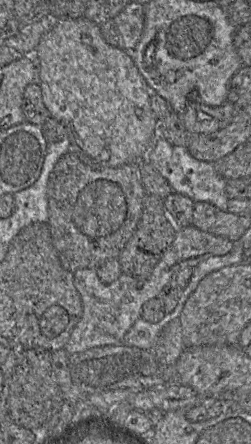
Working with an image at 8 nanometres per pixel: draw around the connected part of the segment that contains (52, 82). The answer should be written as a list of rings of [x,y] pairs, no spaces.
[[[84,17],[78,19],[56,19],[51,29],[41,37],[33,54],[37,67],[37,83],[41,88],[43,103],[49,111],[50,117],[58,120],[66,128],[66,136],[69,139],[69,152],[74,153],[83,163],[94,169],[137,163],[146,158],[151,144],[158,136],[158,119],[150,105],[150,95],[152,92],[132,58],[127,54],[127,51],[123,48],[109,45],[102,37],[98,24]]]

